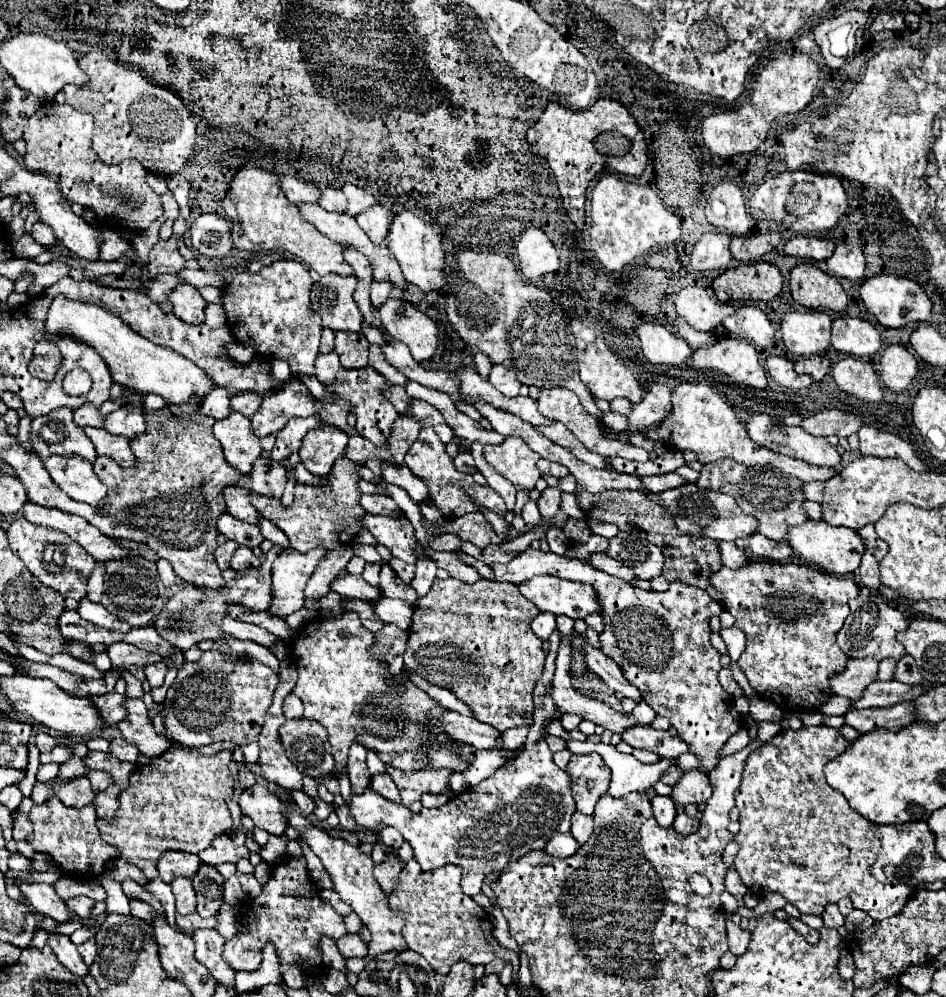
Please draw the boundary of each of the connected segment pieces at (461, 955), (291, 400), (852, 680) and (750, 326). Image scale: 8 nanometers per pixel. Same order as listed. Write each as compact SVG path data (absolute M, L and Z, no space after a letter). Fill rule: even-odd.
M409 860L401 874L399 874L399 882L397 886L393 888L393 892L389 894L389 902L397 902L395 904L395 912L401 914L405 918L405 930L403 930L403 936L407 940L407 946L409 950L415 950L419 952L431 966L437 974L445 976L449 972L449 968L455 964L455 962L469 962L473 966L477 964L487 964L491 962L493 958L501 958L505 962L509 962L513 966L513 974L515 974L515 966L519 966L519 956L517 952L509 950L509 948L503 948L491 934L491 920L487 922L487 912L475 904L475 900L467 894L463 894L461 890L461 868L459 866L453 866L453 864L447 864L443 868L437 868L437 870L429 870L429 872L423 872L419 868L419 864L415 860Z
M291 378L279 394L271 394L271 398L263 398L261 408L251 416L253 432L263 438L269 434L277 434L291 418L311 416L315 400L309 396L309 390L297 378Z
M855 658L847 662L847 670L843 674L835 674L831 678L833 692L837 696L845 696L849 700L861 698L865 688L877 680L879 662L875 658Z
M745 304L733 316L727 316L723 320L723 326L729 330L729 334L739 336L761 350L771 348L775 342L775 328L771 326L767 314L751 304Z

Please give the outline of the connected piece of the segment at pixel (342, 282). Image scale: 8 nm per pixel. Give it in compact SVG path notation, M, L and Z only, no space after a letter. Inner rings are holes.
M323 276L311 288L313 310L321 316L323 326L335 332L361 332L363 314L359 312L353 292L357 286L355 276Z

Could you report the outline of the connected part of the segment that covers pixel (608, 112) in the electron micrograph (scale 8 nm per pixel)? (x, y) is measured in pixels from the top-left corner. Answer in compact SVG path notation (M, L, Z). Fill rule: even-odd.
M599 98L587 110L571 110L571 108L561 106L557 102L547 104L541 118L527 130L527 142L529 142L533 154L537 154L549 162L549 166L557 178L557 186L559 186L565 210L579 230L583 230L583 224L585 224L585 192L587 192L587 186L599 172L605 170L605 156L601 152L609 152L609 170L611 172L621 172L627 176L639 176L639 174L643 174L643 170L647 166L647 144L645 144L643 132L637 126L635 118L627 112L627 108L621 106L621 102L615 98Z

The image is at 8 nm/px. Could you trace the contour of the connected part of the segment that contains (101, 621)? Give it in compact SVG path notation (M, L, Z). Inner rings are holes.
M83 598L83 600L79 602L79 614L81 614L85 620L89 620L89 622L93 622L93 624L97 624L97 626L103 626L103 628L107 628L107 630L129 632L129 628L131 628L127 622L123 622L123 620L119 620L115 614L111 614L103 604L93 604L93 602L87 600L87 598Z

